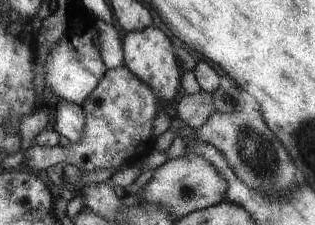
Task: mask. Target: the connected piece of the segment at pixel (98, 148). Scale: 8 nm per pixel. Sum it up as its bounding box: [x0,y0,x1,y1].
[25,66,156,172]

